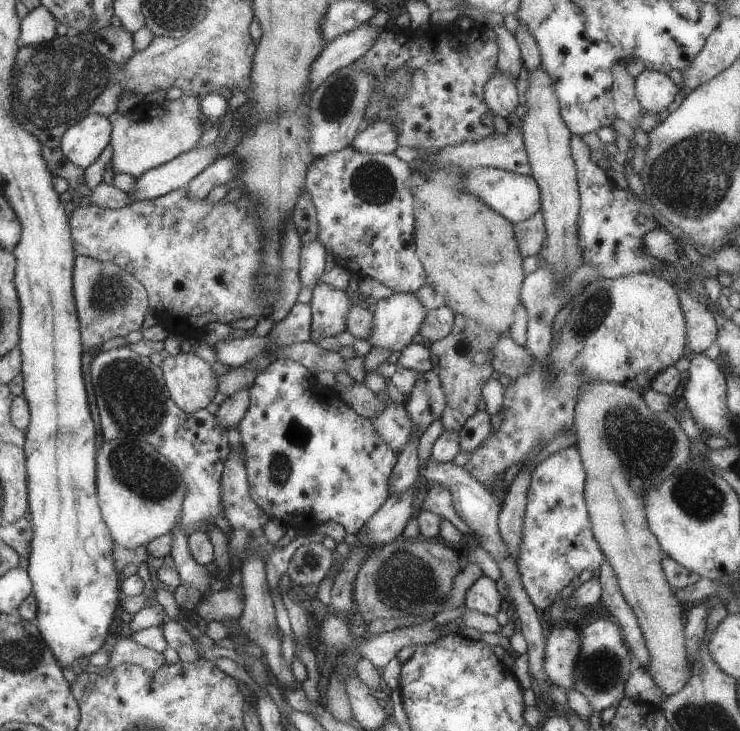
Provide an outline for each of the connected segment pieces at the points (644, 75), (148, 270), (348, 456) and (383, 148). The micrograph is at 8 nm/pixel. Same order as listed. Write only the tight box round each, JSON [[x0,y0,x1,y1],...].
[[635,69,679,114],[70,189,272,340],[238,357,399,534],[352,119,399,153]]

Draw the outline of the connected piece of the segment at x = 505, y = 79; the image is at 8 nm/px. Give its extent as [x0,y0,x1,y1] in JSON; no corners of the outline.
[484,70,520,120]

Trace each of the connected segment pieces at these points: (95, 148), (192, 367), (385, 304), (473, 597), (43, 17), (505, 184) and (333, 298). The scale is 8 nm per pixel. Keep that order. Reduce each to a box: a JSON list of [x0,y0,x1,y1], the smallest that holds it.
[[61,112,111,169],[161,351,218,414],[368,293,427,352],[465,574,502,617],[20,4,58,46],[461,167,541,225],[310,283,353,345]]

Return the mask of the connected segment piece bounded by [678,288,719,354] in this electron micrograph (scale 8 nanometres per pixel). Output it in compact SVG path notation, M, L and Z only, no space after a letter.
M678 288L681 307L687 322L688 348L695 354L704 351L717 339L719 328L714 315L690 293Z

